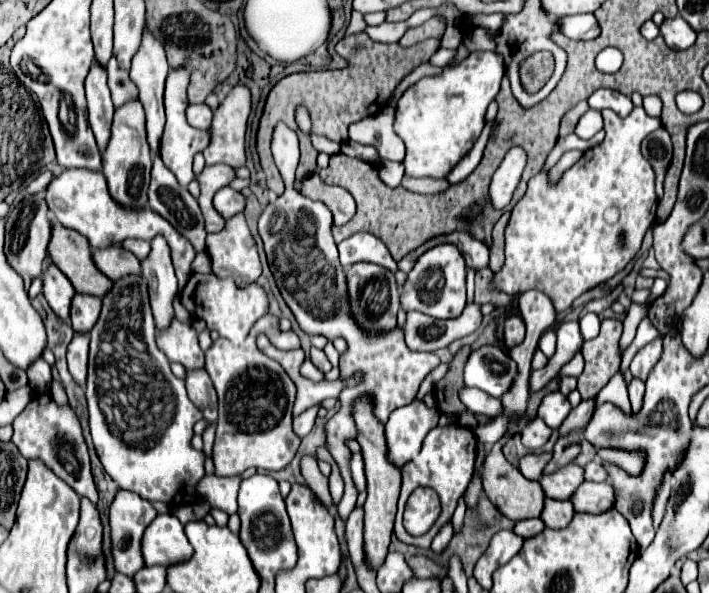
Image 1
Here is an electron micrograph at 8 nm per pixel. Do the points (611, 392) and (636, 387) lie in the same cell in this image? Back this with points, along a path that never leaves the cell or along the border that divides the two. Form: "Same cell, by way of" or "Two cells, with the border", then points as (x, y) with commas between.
Two cells, with the border (627, 387), (632, 412)

